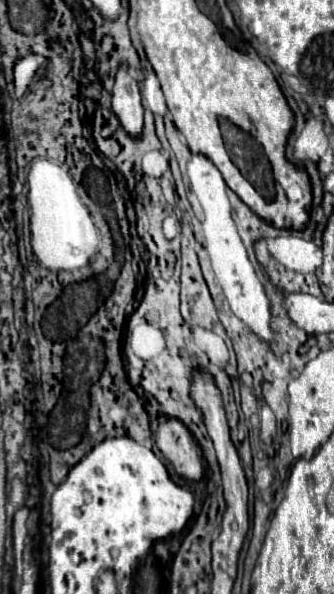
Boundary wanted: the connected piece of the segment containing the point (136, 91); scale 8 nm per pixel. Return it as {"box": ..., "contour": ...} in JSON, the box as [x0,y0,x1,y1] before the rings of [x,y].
{"box":[113,65,143,137],"contour":[[[119,65],[115,73],[113,111],[129,135],[133,137],[141,135],[141,129],[143,129],[141,89],[139,89],[139,83],[129,75],[127,65]]]}

